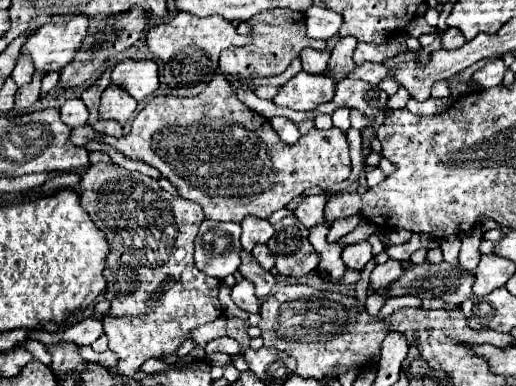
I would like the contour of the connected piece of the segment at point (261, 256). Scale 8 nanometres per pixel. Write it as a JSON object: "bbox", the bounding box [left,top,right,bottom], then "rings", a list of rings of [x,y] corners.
{"bbox":[252,244,274,270],"rings":[[[258,244],[258,246],[252,250],[252,256],[256,258],[256,262],[258,262],[264,270],[272,270],[272,268],[274,268],[274,256],[270,254],[268,246]]]}

